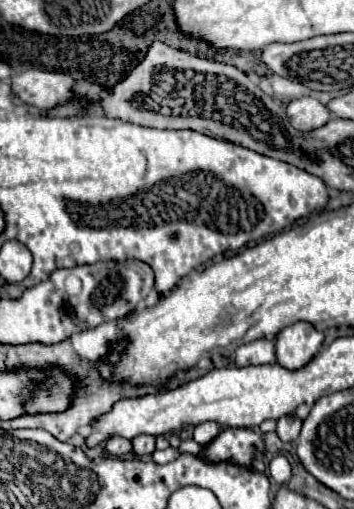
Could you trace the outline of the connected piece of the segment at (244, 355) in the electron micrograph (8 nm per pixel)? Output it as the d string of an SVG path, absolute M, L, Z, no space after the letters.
M259 338L251 344L243 344L235 350L235 364L249 366L249 364L273 364L275 362L275 346L269 338Z

